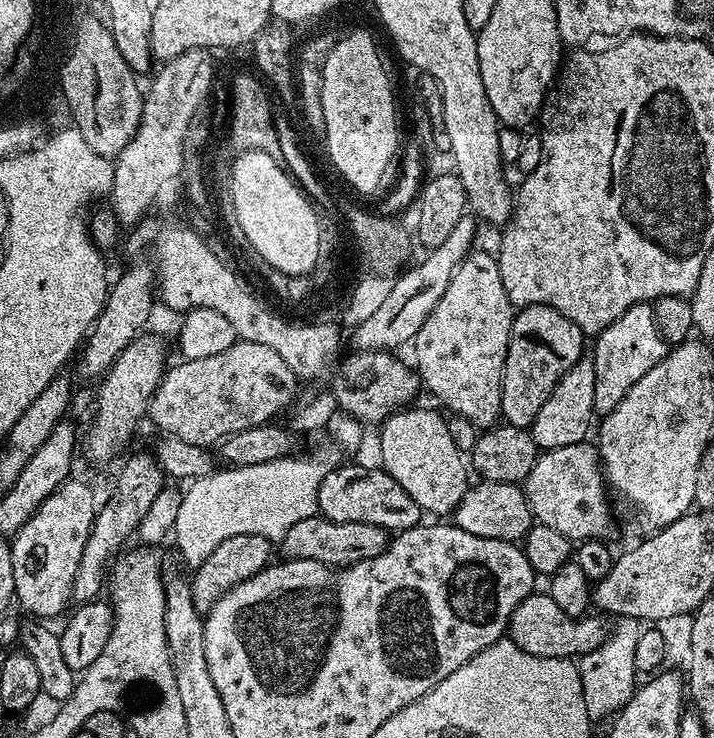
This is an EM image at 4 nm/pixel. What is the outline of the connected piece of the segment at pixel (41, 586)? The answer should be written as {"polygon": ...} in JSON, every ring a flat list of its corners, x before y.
{"polygon":[[69,478,42,501,29,521,11,537,15,599,29,617,63,617,69,611,74,574,78,574,78,562,82,562,82,550,86,550,97,511,98,499,91,486]]}

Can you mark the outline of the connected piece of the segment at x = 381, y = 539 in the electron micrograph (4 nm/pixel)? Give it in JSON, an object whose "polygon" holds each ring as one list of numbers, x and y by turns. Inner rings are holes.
{"polygon":[[314,515,290,526,290,530,286,530,279,540,278,548,284,551,283,555,289,560,317,560,329,566,351,566,385,552,389,539,387,528,366,522,334,522]]}

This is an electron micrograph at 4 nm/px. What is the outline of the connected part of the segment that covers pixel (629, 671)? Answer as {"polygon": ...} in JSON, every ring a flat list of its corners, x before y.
{"polygon":[[621,617,613,625,612,632,602,646,577,659,576,665,582,681,586,712,594,722,616,715,633,696,638,680,638,673,634,666,635,647,641,631,641,621]]}

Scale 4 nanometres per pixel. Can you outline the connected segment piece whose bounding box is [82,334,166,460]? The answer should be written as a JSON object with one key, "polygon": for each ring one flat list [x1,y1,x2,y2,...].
{"polygon":[[141,334,130,341,112,367,99,381,96,392,96,417,88,428,88,437,83,437,82,450,92,460,112,460,132,440,136,432,136,420,144,420,148,403,165,374,164,344,156,336]]}

